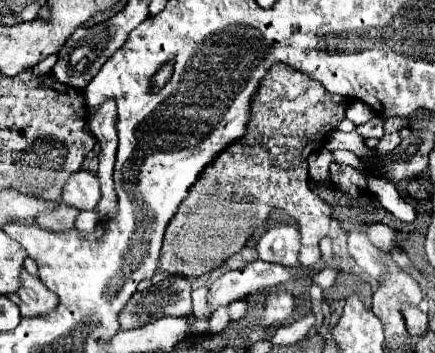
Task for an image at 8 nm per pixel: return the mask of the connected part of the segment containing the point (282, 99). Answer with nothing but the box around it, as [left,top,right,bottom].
[152,62,348,282]

